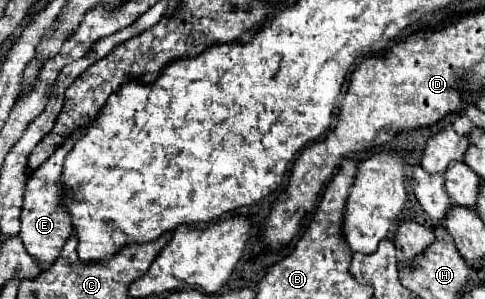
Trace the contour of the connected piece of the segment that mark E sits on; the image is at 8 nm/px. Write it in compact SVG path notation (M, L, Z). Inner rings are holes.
M81 127L79 131L69 135L67 141L63 145L59 145L47 161L43 161L43 165L31 175L31 179L27 183L23 211L21 211L19 237L23 239L27 253L41 263L41 269L47 269L59 257L61 247L65 245L67 237L71 235L71 215L67 215L67 211L63 211L65 201L67 201L67 199L63 199L63 195L67 195L67 191L63 191L63 187L59 187L59 175L63 173L63 163L65 163L67 151L71 151L71 147L75 145L75 139L81 139L85 133L87 133L87 127Z

